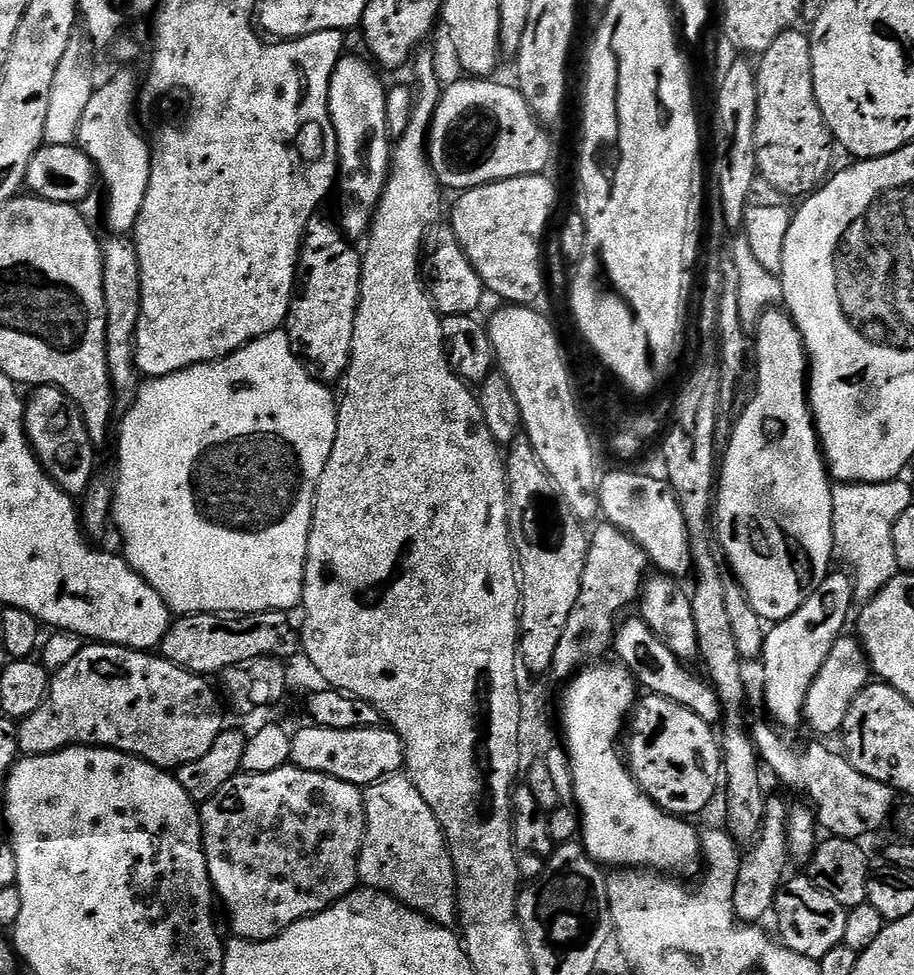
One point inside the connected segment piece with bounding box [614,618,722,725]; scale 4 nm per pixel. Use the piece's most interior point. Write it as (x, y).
(654, 666)

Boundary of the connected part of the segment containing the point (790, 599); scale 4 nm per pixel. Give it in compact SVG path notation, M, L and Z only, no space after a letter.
M765 311L754 328L756 394L732 424L732 435L728 437L718 468L718 501L714 506L714 520L730 553L730 562L738 573L738 582L765 622L790 618L833 571L832 558L834 560L836 552L832 525L834 484L816 434L812 405L808 402L810 361L804 349L804 335L787 311L776 311Z

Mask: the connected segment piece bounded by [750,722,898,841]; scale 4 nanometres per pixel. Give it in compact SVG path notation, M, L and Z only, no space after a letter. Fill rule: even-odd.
M775 723L752 724L750 731L756 751L761 761L780 780L785 780L792 788L801 788L809 796L819 827L832 836L841 836L847 840L859 841L860 836L868 836L888 824L892 811L896 808L898 793L888 784L878 782L862 774L847 758L847 755L827 748L827 743L795 744L787 731L781 730Z

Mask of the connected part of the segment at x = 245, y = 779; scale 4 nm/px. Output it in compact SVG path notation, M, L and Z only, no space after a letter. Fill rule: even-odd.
M289 762L278 770L270 770L270 774L254 774L244 772L236 776L214 798L203 801L199 805L200 825L204 827L204 853L210 870L212 887L215 895L224 903L228 911L228 924L232 927L231 935L238 940L269 940L274 938L283 928L289 928L307 916L318 914L322 910L331 908L344 896L356 891L360 880L360 847L364 841L364 831L368 825L368 816L364 813L364 794L361 785L342 782L333 776L318 774L310 770L302 770Z

